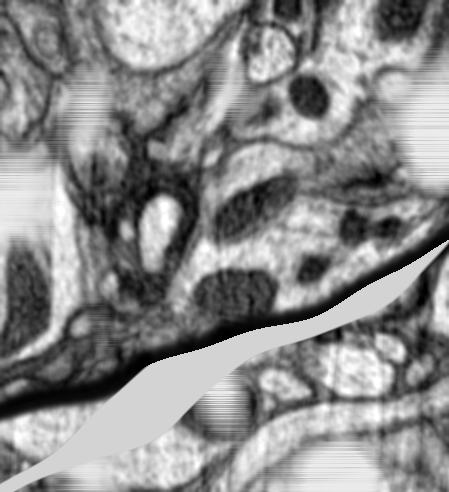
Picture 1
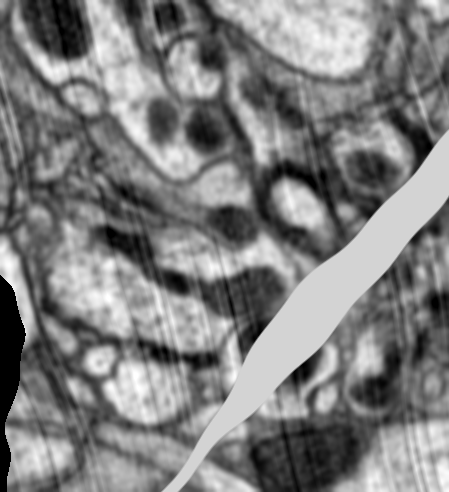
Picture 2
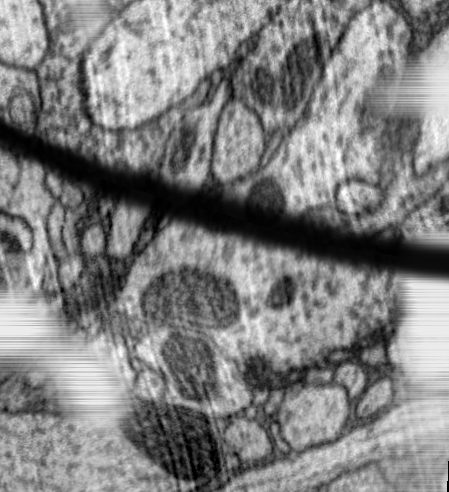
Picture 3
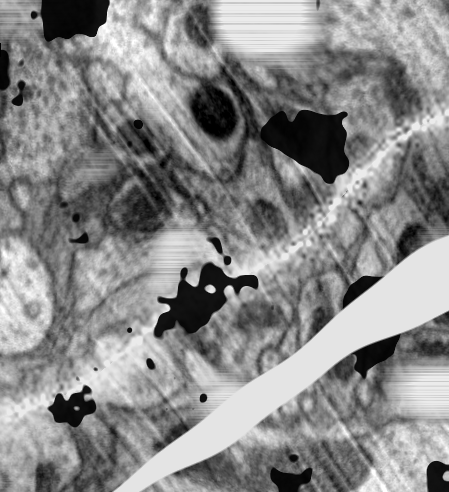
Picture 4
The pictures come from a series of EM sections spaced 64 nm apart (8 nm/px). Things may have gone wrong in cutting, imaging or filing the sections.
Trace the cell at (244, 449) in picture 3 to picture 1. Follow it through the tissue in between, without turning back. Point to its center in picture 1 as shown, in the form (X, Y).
(289, 388)

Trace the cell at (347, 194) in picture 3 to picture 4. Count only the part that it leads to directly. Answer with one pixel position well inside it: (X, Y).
(105, 83)

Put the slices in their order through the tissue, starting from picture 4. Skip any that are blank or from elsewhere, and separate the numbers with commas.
4, 2, 1, 3

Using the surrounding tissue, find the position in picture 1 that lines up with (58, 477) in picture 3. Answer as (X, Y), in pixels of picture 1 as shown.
(139, 456)

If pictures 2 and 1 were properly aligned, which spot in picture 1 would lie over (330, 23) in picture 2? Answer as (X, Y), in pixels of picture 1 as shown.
(141, 14)

